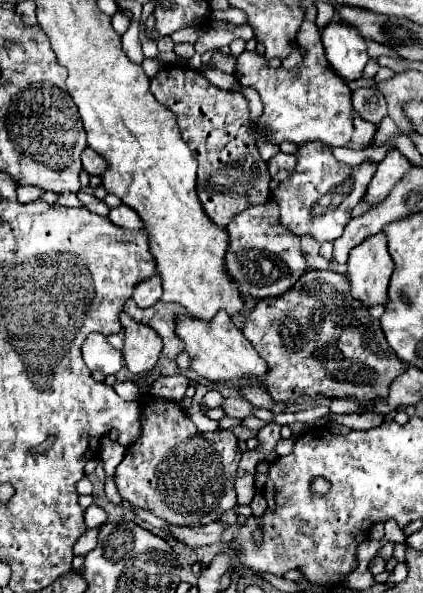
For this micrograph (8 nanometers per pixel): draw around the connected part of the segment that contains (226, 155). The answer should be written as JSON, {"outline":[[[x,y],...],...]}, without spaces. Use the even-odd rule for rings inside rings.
{"outline":[[[165,66],[151,78],[150,90],[177,116],[181,136],[199,162],[199,200],[217,226],[227,226],[233,216],[269,198],[271,176],[259,150],[255,156],[255,140],[249,134],[249,102],[241,92],[215,88],[203,72],[185,66]]]}

